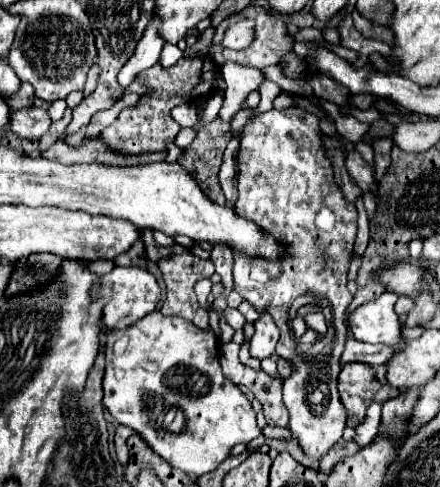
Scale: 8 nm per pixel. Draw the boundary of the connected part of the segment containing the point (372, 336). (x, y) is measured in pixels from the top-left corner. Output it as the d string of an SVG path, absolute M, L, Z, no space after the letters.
M384 293L378 299L350 311L346 317L346 325L352 337L364 343L384 343L402 349L404 343L400 333L400 321L394 313L396 299L398 297L394 293Z

